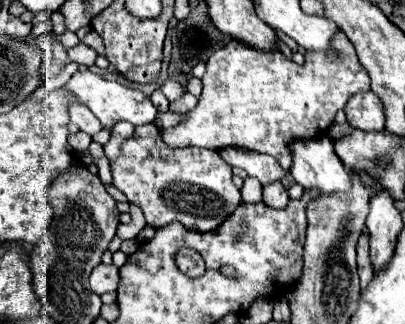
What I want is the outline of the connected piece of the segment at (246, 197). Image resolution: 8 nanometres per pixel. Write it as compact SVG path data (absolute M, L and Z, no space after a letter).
M246 178L244 180L244 186L242 186L242 200L244 202L252 202L252 204L256 204L256 202L260 202L262 200L262 184L256 180L256 178Z

